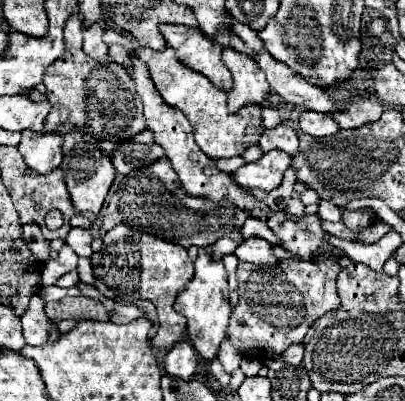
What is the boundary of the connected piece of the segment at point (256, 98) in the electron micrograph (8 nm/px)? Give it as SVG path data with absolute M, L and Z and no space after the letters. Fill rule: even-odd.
M224 48L222 60L232 74L232 88L228 92L228 110L236 112L248 102L262 102L268 94L268 82L260 66L246 54L234 48Z

